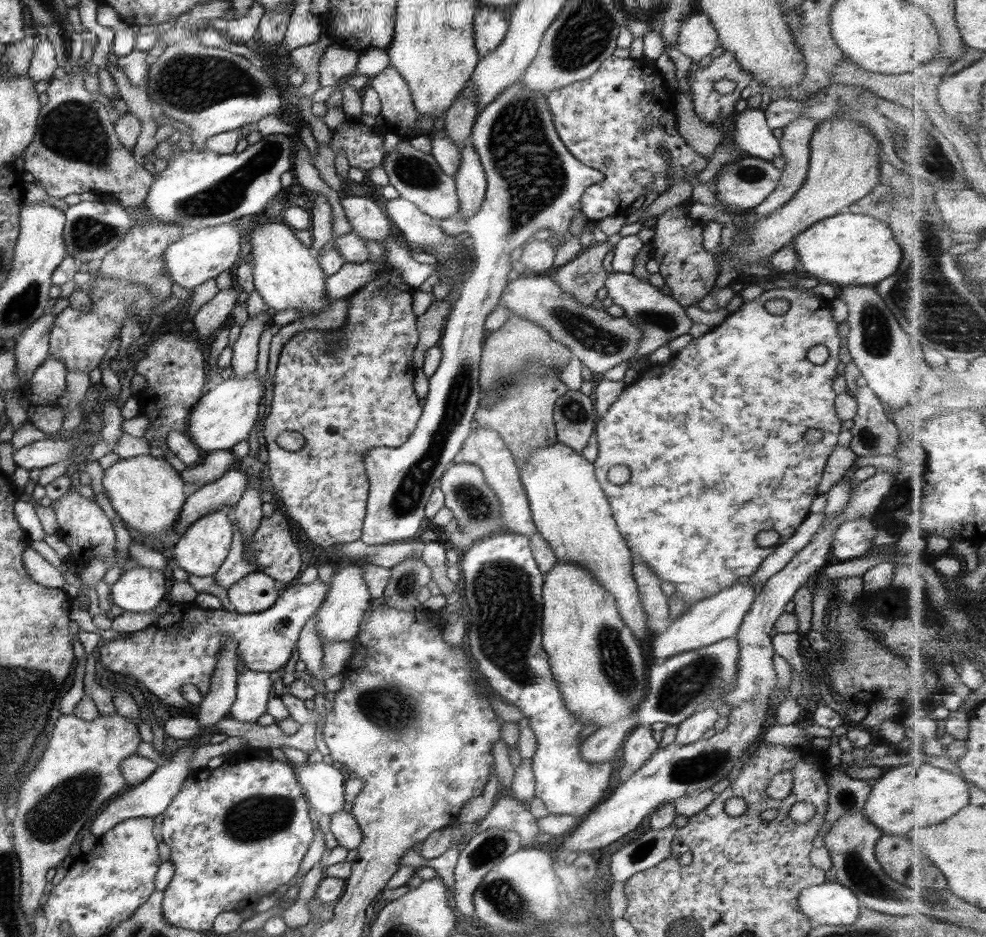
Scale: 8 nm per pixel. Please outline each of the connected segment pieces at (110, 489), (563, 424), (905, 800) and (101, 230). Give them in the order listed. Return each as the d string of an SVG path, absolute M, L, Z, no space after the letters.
M148 454L113 462L103 471L101 480L105 498L124 525L159 540L163 548L173 546L179 538L174 532L174 522L177 522L177 516L185 502L183 485L180 474L167 461Z
M568 390L555 401L552 419L556 442L581 454L589 437L594 435L598 414L591 396L583 395L578 390Z
M924 762L890 765L870 788L861 813L883 835L905 834L913 826L921 830L921 826L924 829L939 824L969 804L967 779L955 776L955 772L949 764L941 767Z
M79 201L75 205L69 205L63 213L65 222L62 239L65 254L74 258L78 263L101 260L121 242L132 227L130 216L119 204Z

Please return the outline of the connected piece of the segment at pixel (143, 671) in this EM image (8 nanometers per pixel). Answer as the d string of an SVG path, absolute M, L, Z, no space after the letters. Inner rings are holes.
M319 578L309 584L290 584L285 587L284 592L277 595L276 602L273 602L269 608L261 612L251 614L235 613L231 609L202 609L194 602L175 602L170 599L170 592L166 590L162 600L166 602L166 611L160 614L153 624L147 626L143 630L128 633L110 635L101 633L94 653L99 657L100 663L105 670L111 672L119 672L125 676L135 678L139 684L142 684L157 698L163 700L168 705L173 705L177 708L191 707L185 699L180 696L179 688L183 684L194 684L200 696L205 696L209 692L210 678L213 676L217 657L224 644L224 638L228 636L236 642L235 654L238 664L247 670L273 672L285 666L287 660L293 652L293 646L296 646L298 634L305 621L312 617L318 610L320 604L324 601L325 595L328 592L327 585L321 585Z

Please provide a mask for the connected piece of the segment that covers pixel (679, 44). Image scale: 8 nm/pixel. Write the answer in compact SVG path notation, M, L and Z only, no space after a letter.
M694 12L681 21L677 31L676 49L687 56L690 62L698 63L718 45L716 32L703 13Z

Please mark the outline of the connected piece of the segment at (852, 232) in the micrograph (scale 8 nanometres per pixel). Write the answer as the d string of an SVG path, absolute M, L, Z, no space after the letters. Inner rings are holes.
M844 211L807 226L796 234L790 245L804 270L804 276L843 287L875 284L893 274L901 260L901 249L897 248L889 230L887 222Z

